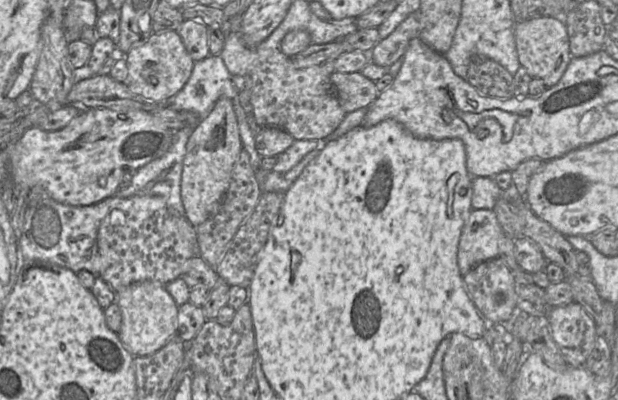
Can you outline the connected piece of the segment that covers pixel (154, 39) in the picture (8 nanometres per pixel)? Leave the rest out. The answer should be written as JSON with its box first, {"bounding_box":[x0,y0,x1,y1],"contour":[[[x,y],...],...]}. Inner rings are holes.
{"bounding_box":[123,30,195,101],"contour":[[[176,30],[150,34],[123,57],[128,70],[123,83],[131,92],[155,101],[166,101],[179,92],[188,81],[195,63]]]}

